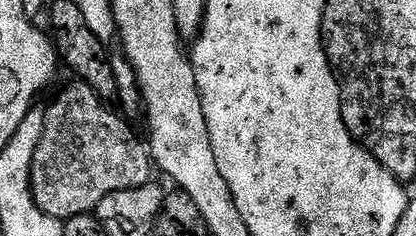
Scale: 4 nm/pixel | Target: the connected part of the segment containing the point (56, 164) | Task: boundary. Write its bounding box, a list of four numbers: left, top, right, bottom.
[31,80,153,220]

